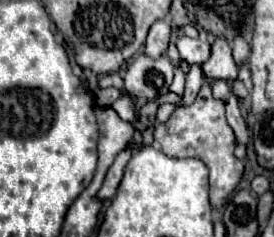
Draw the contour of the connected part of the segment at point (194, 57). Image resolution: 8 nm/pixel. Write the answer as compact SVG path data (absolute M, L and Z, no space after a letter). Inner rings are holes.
M181 36L177 42L175 42L181 58L191 66L191 64L203 64L209 54L211 54L211 46L209 42L201 42L199 38L187 38L187 36Z

